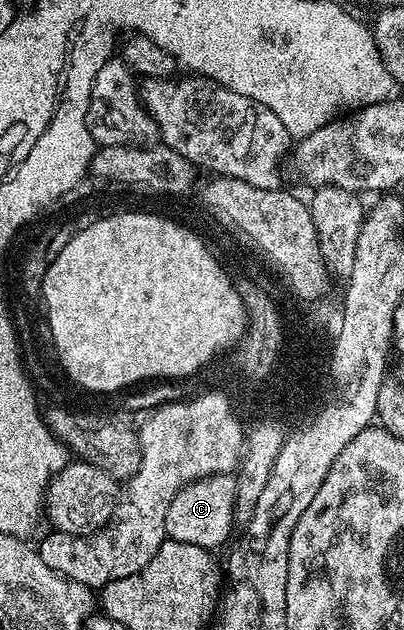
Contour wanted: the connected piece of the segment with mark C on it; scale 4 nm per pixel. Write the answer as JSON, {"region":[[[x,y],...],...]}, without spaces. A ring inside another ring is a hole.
{"region":[[[207,475],[197,478],[187,484],[170,502],[170,510],[166,510],[166,526],[164,535],[169,540],[186,542],[194,546],[202,546],[216,550],[219,544],[224,544],[236,524],[236,476]]]}

